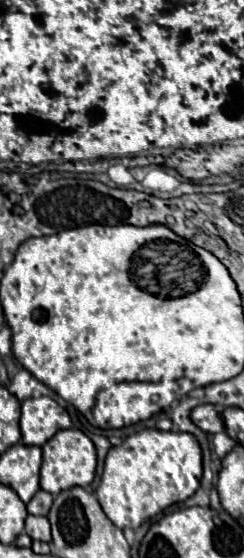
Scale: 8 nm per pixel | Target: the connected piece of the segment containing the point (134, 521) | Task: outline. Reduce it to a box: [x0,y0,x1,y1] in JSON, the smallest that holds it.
[95,430,201,530]

